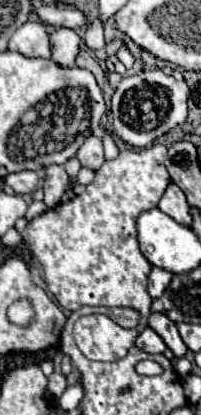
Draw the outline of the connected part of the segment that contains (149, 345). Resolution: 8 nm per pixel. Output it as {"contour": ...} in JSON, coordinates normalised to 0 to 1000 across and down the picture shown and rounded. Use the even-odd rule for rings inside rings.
{"contour":[[[711,793],[672,822],[672,831],[701,841],[701,846],[731,846],[731,851],[811,851],[831,841],[831,831],[811,827],[811,817],[751,793]]]}

